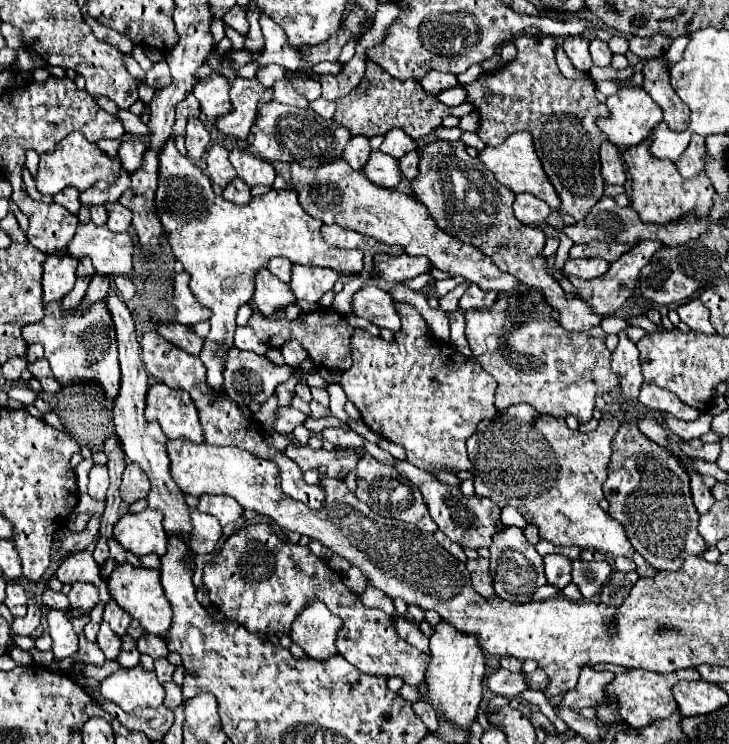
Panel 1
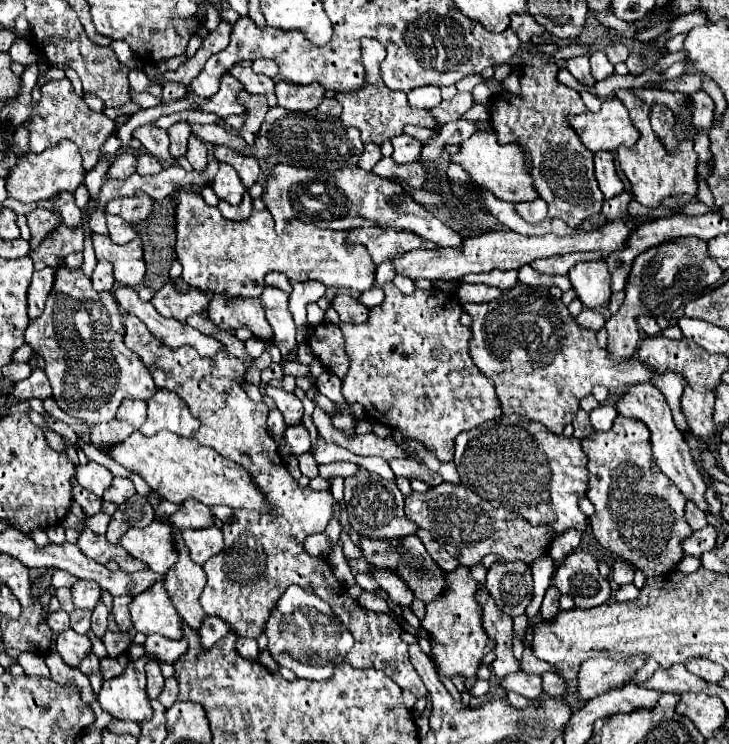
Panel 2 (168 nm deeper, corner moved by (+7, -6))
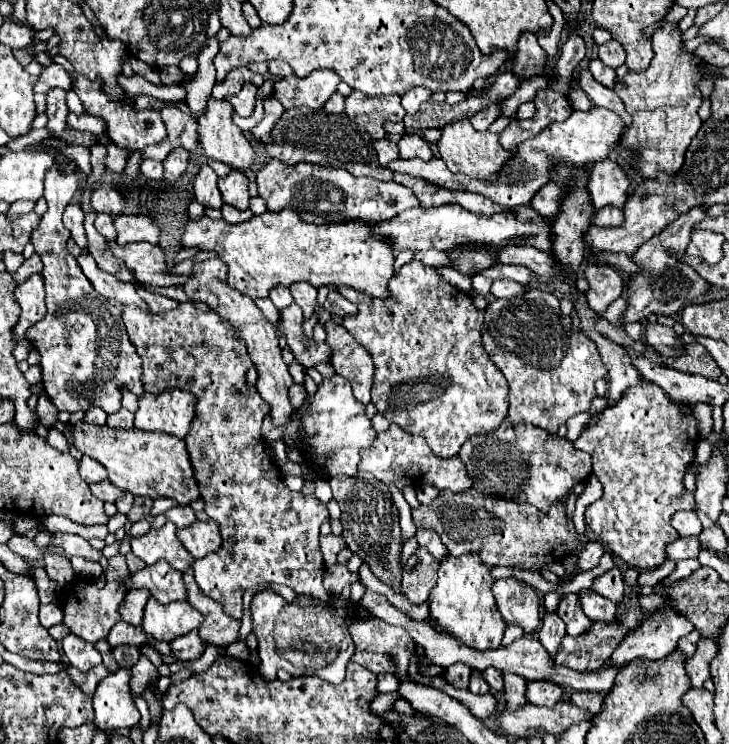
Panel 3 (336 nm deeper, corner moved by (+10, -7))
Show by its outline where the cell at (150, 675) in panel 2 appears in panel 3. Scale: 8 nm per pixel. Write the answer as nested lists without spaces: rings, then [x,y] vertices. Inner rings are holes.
[[[145,656],[139,658],[139,662],[131,668],[131,690],[133,694],[143,694],[151,682],[155,682],[159,678],[159,672],[157,672],[157,666],[153,662],[149,662]]]

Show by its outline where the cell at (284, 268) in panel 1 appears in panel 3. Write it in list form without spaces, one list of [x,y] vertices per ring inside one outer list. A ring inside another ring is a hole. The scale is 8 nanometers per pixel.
[[[275,286],[275,288],[269,292],[269,298],[271,298],[271,302],[273,302],[279,310],[283,310],[285,306],[289,306],[289,304],[293,302],[293,296],[291,296],[289,288],[285,288],[285,286]]]

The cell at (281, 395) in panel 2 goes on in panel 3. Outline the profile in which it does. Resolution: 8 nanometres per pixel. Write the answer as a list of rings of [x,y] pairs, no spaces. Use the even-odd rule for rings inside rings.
[[[299,384],[289,386],[289,402],[293,408],[299,408],[305,402],[305,398],[307,398],[307,392],[303,386],[299,386]]]

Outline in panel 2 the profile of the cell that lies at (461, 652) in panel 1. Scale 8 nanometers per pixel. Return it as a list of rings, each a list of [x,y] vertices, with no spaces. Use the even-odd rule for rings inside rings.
[[[458,565],[458,569],[446,573],[444,579],[448,581],[448,589],[444,589],[444,593],[436,597],[436,601],[430,601],[426,605],[422,627],[432,637],[436,671],[446,677],[464,675],[466,679],[470,679],[472,675],[476,675],[482,657],[492,651],[492,645],[496,643],[488,641],[484,627],[480,625],[480,603],[476,601],[476,589],[480,587],[480,583],[470,577],[470,567]]]

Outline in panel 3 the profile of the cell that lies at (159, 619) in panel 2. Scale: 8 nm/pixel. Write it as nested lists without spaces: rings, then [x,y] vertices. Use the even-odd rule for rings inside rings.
[[[149,596],[145,604],[145,616],[143,616],[141,628],[145,630],[145,634],[153,636],[155,640],[171,642],[177,636],[197,630],[201,622],[203,622],[203,616],[187,602],[161,604],[153,596]]]

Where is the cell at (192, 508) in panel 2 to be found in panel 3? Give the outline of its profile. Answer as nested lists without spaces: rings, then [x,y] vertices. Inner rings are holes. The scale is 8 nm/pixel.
[[[175,506],[175,508],[159,514],[157,518],[153,518],[151,524],[153,524],[153,528],[161,528],[161,526],[163,526],[165,522],[169,522],[169,520],[175,522],[177,528],[189,528],[189,526],[197,520],[197,516],[195,516],[195,512],[191,510],[191,506]]]

